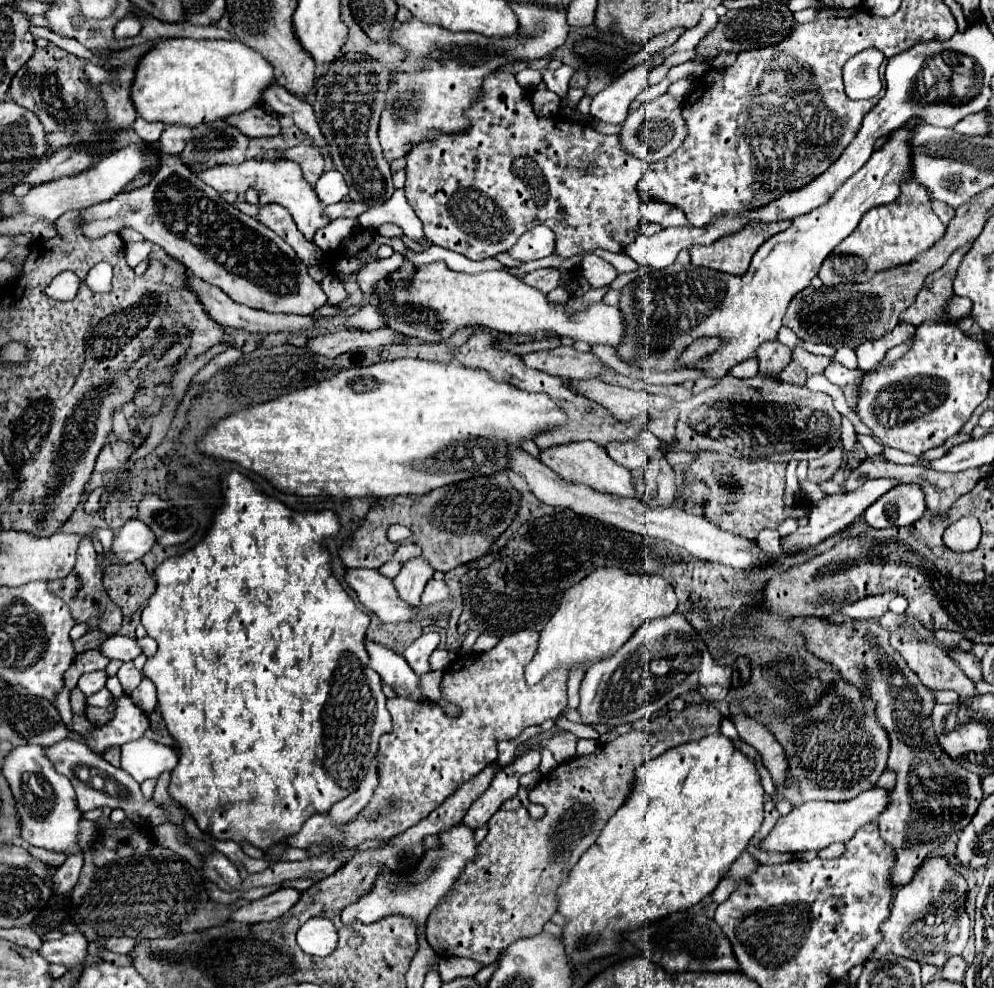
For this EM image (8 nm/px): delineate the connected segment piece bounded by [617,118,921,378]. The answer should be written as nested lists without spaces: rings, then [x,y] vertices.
[[[913,118],[893,130],[883,148],[875,150],[865,166],[855,172],[823,206],[797,216],[787,230],[763,242],[743,276],[729,276],[693,264],[683,266],[675,262],[663,270],[655,270],[629,282],[623,288],[619,306],[627,316],[631,336],[627,336],[627,344],[617,350],[619,356],[643,370],[673,370],[681,368],[675,364],[679,348],[685,348],[695,340],[695,336],[723,336],[727,340],[723,352],[715,352],[711,360],[695,364],[695,368],[701,368],[705,376],[721,378],[731,366],[753,358],[761,342],[777,338],[787,304],[797,292],[809,286],[811,278],[817,276],[821,262],[855,230],[861,216],[875,206],[895,202],[901,194],[901,182],[915,178],[911,140],[919,126],[921,120]]]

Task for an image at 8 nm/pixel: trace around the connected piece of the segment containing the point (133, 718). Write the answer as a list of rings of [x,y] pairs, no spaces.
[[[127,696],[117,698],[117,712],[113,720],[95,730],[93,738],[85,738],[93,752],[103,754],[111,746],[123,746],[135,738],[141,738],[149,728],[149,718]]]

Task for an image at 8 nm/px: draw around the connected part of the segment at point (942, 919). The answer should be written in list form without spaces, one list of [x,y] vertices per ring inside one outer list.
[[[945,856],[927,858],[915,872],[913,880],[899,888],[891,904],[891,914],[881,924],[883,940],[875,946],[871,960],[895,954],[941,968],[951,956],[961,954],[969,940],[969,916],[965,912],[967,890],[963,868],[955,868]]]

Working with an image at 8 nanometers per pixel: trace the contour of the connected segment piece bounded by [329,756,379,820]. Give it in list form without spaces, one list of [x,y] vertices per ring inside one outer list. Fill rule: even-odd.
[[[375,756],[371,760],[371,766],[369,766],[365,778],[359,782],[359,788],[331,806],[331,810],[329,810],[331,820],[349,820],[351,816],[357,816],[357,812],[361,812],[369,804],[377,784],[379,784],[379,770],[377,770],[377,756]]]

